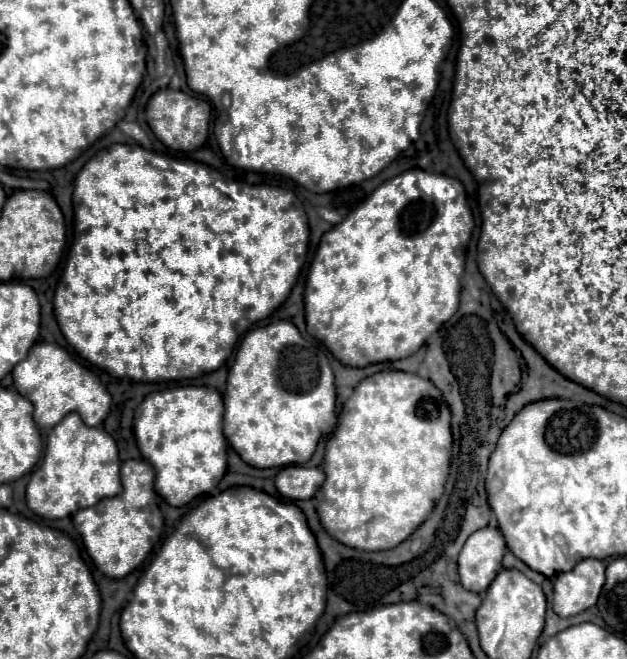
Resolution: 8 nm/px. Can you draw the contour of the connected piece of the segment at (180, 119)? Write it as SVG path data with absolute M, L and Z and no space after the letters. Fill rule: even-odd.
M157 91L147 105L147 123L155 137L175 151L195 151L205 145L209 135L211 105L201 97L189 97L183 91Z

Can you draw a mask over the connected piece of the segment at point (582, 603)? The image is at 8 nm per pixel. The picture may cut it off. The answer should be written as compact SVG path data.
M583 559L571 571L557 575L553 611L559 617L577 615L597 603L605 585L605 563L599 559Z

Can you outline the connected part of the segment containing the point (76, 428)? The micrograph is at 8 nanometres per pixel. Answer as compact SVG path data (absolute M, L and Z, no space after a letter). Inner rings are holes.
M69 413L47 437L43 463L27 485L27 505L43 519L63 519L121 493L119 451L113 437L99 427L87 427L77 413Z

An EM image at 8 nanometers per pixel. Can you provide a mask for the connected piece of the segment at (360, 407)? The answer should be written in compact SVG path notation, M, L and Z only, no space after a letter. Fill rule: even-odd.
M395 369L363 379L343 405L337 429L325 445L323 471L327 479L313 499L321 525L331 537L353 549L385 551L397 547L427 519L443 495L451 445L451 411L431 381Z

